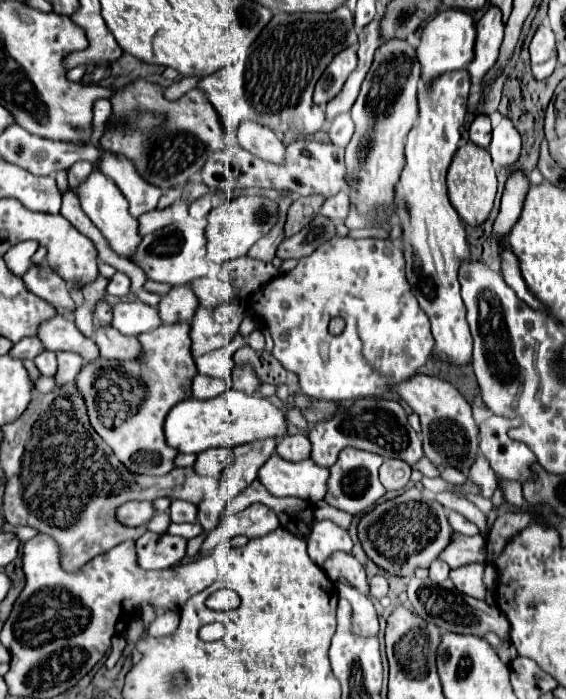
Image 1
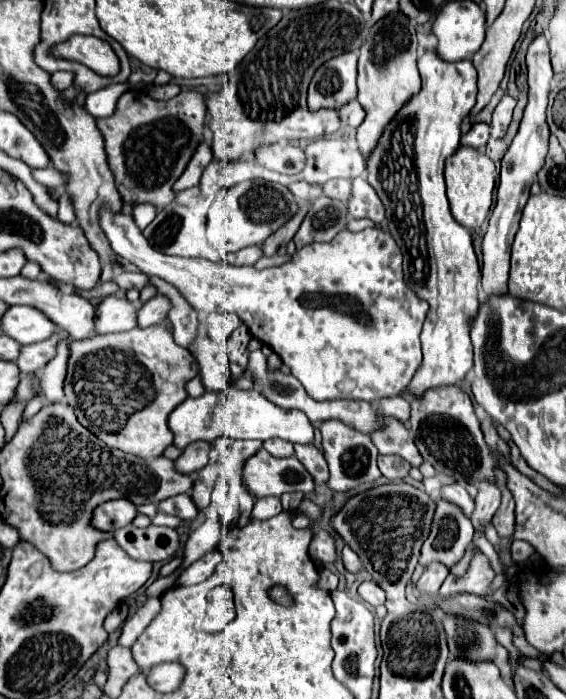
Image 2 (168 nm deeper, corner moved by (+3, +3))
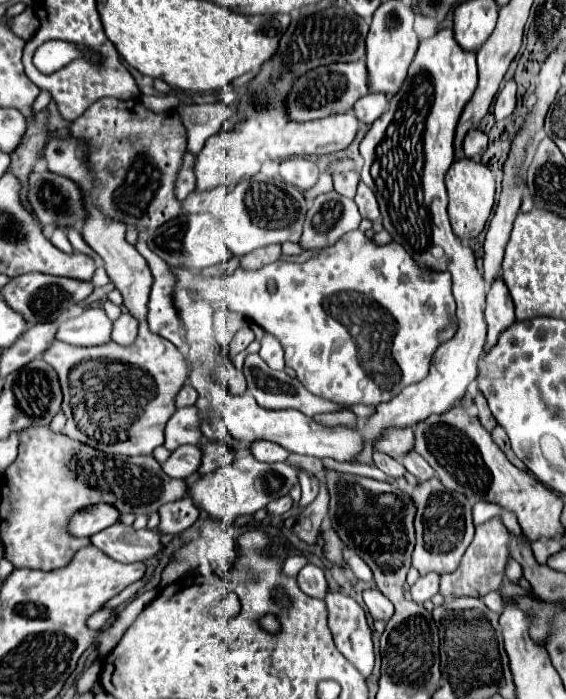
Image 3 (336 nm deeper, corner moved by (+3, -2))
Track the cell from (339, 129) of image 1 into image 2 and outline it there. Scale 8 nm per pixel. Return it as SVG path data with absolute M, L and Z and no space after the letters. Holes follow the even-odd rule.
M351 100L349 104L345 104L341 110L339 110L339 116L341 116L341 120L343 122L347 122L349 126L359 126L361 122L363 122L363 118L365 118L365 110L363 110L363 106L357 102L357 100Z

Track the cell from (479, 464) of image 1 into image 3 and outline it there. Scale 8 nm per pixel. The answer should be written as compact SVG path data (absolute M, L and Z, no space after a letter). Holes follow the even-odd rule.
M491 517L489 521L475 527L473 543L467 547L461 565L453 573L441 575L441 589L439 593L445 601L453 597L485 597L489 591L497 591L505 577L505 563L509 559L509 531L503 525L501 517Z

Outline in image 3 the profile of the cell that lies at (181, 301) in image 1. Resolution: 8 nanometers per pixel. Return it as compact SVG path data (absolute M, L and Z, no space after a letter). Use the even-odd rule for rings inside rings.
M123 313L113 323L113 341L119 345L131 345L137 337L137 319L131 313Z

